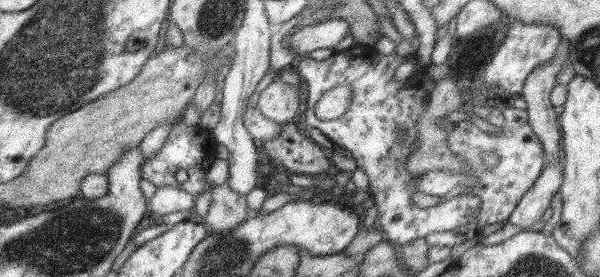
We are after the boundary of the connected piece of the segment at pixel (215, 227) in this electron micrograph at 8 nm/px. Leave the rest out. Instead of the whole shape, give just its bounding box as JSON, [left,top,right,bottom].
[204,183,249,234]

